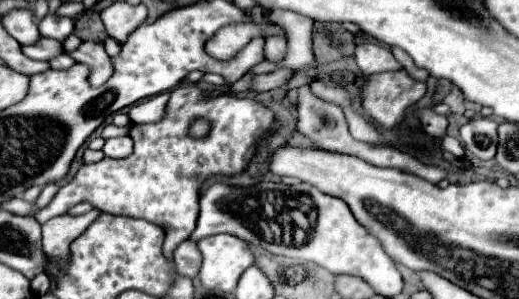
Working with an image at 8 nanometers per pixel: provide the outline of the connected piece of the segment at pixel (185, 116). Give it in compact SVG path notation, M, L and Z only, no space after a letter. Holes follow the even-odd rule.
M183 83L173 89L167 113L161 121L131 125L129 137L133 139L135 149L129 157L103 157L103 161L83 165L73 181L61 187L45 209L35 211L35 219L45 223L51 217L65 215L77 203L89 201L103 213L137 217L161 225L165 231L169 231L163 253L171 259L173 249L195 229L201 183L211 175L241 173L249 165L259 139L273 129L275 115L259 101L233 97L227 93L207 97L199 85ZM195 119L207 119L211 123L211 129L205 137L189 135L189 127Z

